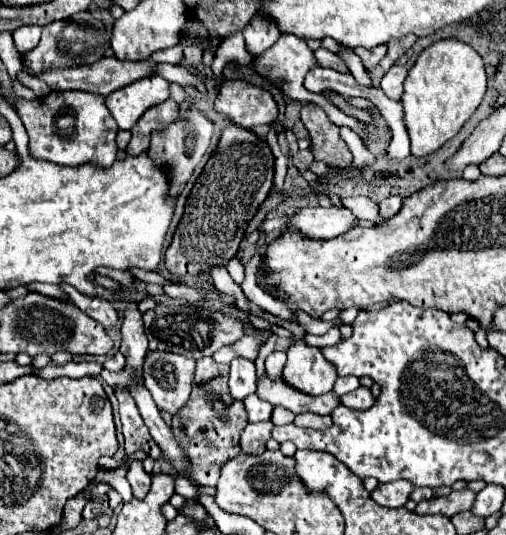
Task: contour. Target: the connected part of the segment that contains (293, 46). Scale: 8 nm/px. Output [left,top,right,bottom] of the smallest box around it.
[255,35,369,146]

